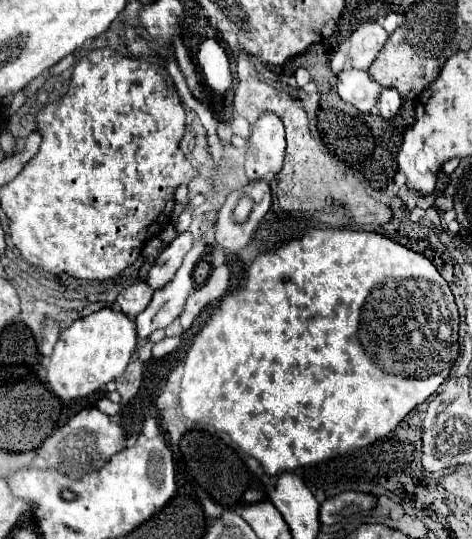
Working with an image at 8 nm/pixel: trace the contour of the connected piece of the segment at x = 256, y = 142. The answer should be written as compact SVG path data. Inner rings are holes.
M265 113L253 127L247 147L245 173L249 183L271 179L283 167L285 157L285 131L279 117Z

